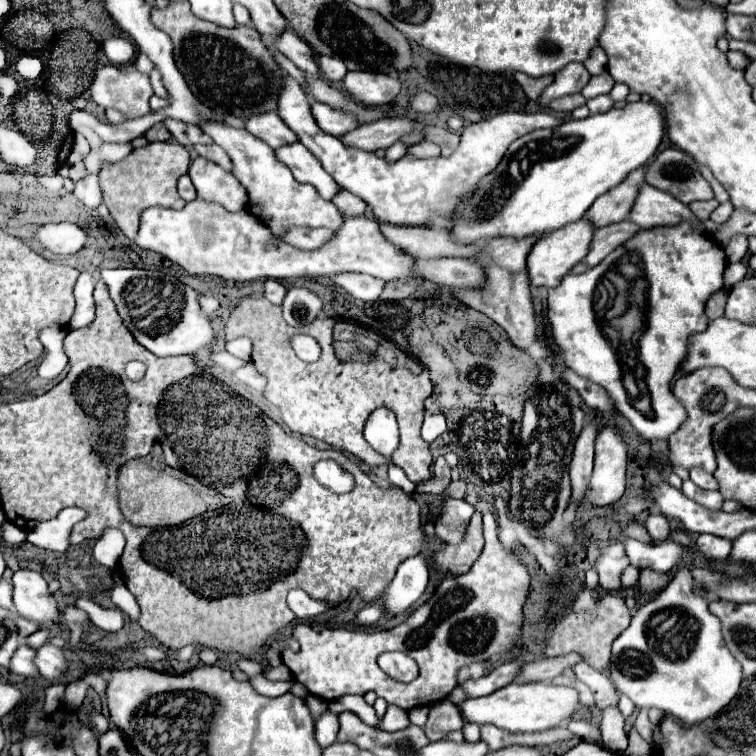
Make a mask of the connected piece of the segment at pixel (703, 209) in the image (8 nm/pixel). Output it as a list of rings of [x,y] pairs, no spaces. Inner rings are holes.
[[[718,200],[692,202],[692,204],[690,204],[690,208],[692,208],[692,212],[694,212],[696,216],[700,216],[700,220],[708,220],[708,218],[710,218],[710,214],[712,214],[712,210],[714,210],[718,204],[720,204]]]

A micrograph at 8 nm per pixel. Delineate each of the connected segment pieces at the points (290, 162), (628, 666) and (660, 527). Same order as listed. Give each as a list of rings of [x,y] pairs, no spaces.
[[[296,142],[290,146],[278,148],[276,156],[292,170],[292,174],[298,182],[312,184],[324,200],[332,200],[342,190],[336,184],[336,180],[322,168],[320,160],[304,144]]]
[[[678,568],[674,580],[660,590],[654,600],[642,604],[630,626],[614,640],[610,674],[618,692],[626,694],[638,708],[658,708],[668,716],[674,716],[686,726],[700,724],[702,720],[714,716],[722,710],[736,694],[742,682],[742,666],[734,660],[726,642],[722,638],[720,620],[708,610],[708,600],[700,594],[694,594],[694,578],[688,568]]]
[[[660,512],[650,514],[644,526],[646,526],[646,530],[650,532],[650,536],[652,536],[652,540],[654,540],[654,542],[662,542],[662,540],[666,540],[666,538],[668,538],[668,534],[670,534],[668,518],[666,518],[664,514],[660,514]]]

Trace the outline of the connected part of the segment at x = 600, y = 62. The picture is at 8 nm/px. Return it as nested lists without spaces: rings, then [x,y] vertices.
[[[598,46],[592,48],[588,60],[584,62],[586,70],[588,70],[592,76],[598,76],[598,74],[606,72],[606,64],[608,64],[608,56],[606,56],[606,52],[604,52],[602,48],[598,48]]]

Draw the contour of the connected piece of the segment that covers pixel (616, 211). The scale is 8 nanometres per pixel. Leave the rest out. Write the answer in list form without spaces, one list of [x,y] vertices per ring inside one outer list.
[[[638,168],[636,172],[632,172],[632,176],[628,176],[628,180],[620,184],[620,188],[612,188],[612,192],[606,192],[604,196],[600,196],[600,200],[592,204],[592,212],[588,212],[588,216],[584,218],[594,220],[598,228],[602,228],[604,224],[612,224],[628,218],[636,202],[636,194],[640,192],[640,184],[646,182],[644,174],[646,174],[646,168]]]

